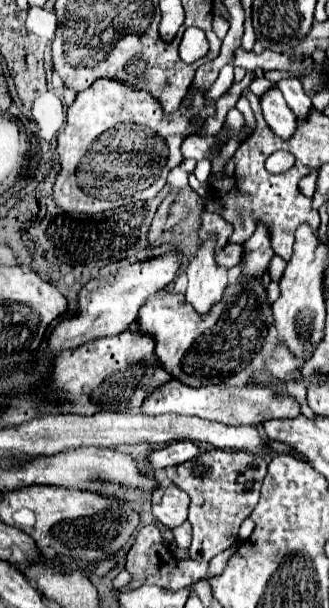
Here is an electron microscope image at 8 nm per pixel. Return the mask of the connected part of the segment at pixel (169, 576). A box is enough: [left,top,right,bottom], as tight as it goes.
[126,521,208,591]

